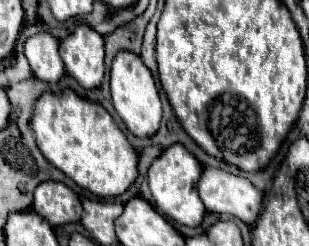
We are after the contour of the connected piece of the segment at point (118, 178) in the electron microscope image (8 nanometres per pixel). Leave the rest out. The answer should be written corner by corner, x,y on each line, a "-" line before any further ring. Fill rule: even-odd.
65,88
63,92
55,94
55,92
45,92
43,96
39,96
33,104
33,116
31,116
31,128
35,134
35,142
37,148
41,150
41,154
55,166
59,168
65,176
69,176
75,184
79,184
81,188
93,192
95,196
101,198
111,198
111,196
119,196
123,194
137,178
137,160
139,154
137,150
127,142
125,134
119,130
119,126
113,122
111,114
97,102
89,102
85,98
81,98
75,90

